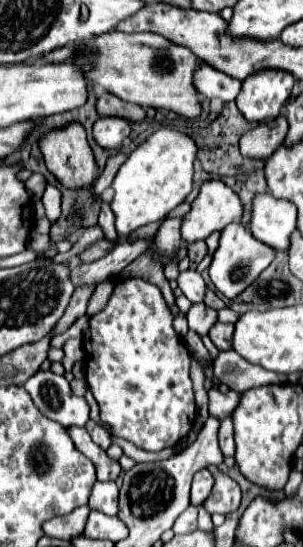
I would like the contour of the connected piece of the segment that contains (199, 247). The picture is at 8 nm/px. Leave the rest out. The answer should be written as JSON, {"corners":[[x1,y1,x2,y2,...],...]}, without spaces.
{"corners":[[195,241,195,243,189,243,189,245,187,245,187,255,189,255,189,259,191,259,191,267,193,267,193,269,195,269,197,263,203,259,205,253,207,253,205,241]]}

